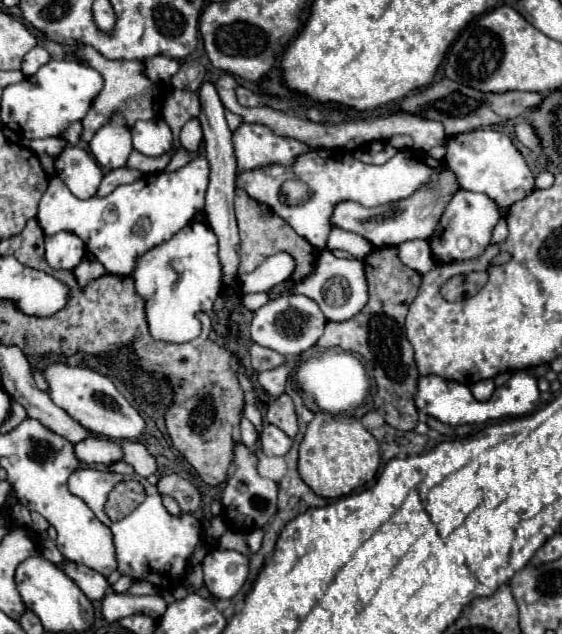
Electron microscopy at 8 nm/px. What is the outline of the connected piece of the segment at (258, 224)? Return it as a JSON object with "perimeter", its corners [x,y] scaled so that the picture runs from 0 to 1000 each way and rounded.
{"perimeter":[[[422,300],[418,303],[418,341],[422,341],[422,353],[425,353],[425,372],[429,372],[429,394],[425,394],[429,416],[425,416],[425,432],[450,429],[475,404],[493,401],[493,397],[514,397],[525,407],[528,423],[532,423],[507,445],[511,451],[532,445],[536,438],[543,438],[553,429],[550,423],[557,420],[557,413],[564,407],[564,394],[543,375],[536,375],[532,369],[525,369],[525,363],[504,344],[496,344],[493,338],[486,338],[482,331],[475,331],[468,322],[461,322],[447,309],[440,309],[436,300]]]}

